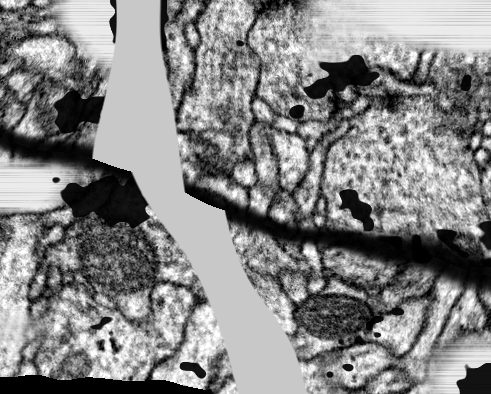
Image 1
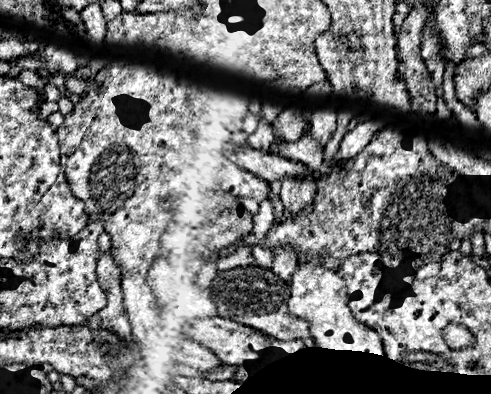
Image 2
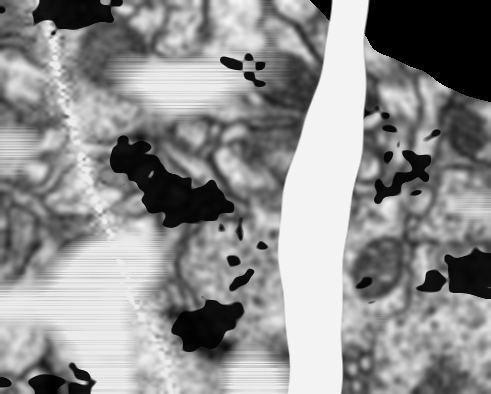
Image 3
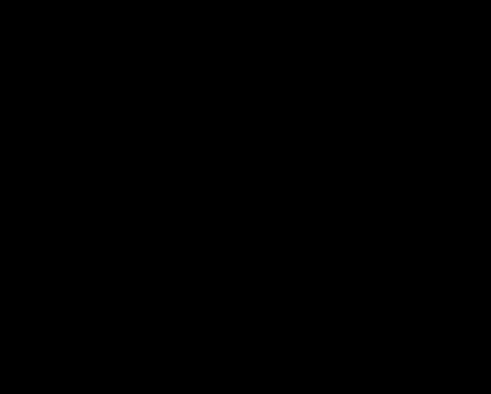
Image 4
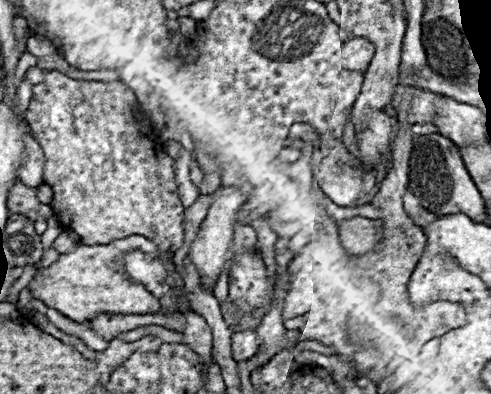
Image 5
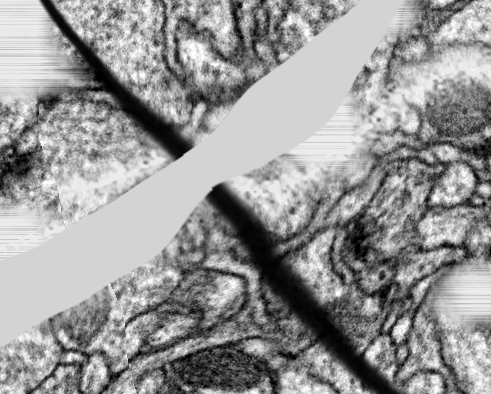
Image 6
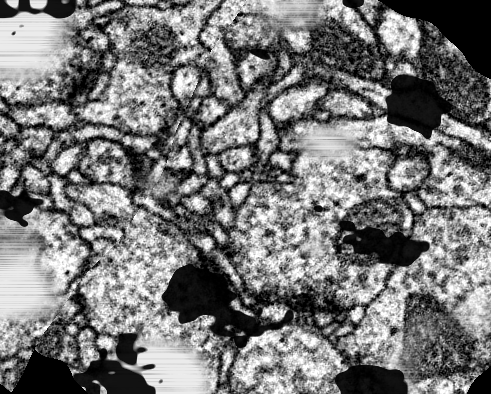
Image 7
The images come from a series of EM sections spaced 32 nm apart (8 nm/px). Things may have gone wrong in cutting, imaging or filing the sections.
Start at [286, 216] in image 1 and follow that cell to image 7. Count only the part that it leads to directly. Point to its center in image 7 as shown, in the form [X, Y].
[238, 159]

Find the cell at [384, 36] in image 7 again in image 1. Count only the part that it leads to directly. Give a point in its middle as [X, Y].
[399, 330]

